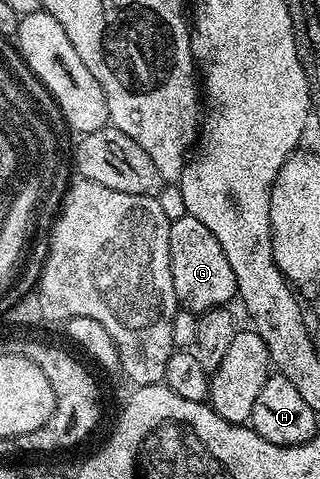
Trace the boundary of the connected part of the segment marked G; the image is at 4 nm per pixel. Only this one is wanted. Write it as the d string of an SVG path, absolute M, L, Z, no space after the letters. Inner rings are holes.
M186 216L171 222L169 263L175 299L184 310L198 315L236 300L233 267L229 267L229 259L225 259L225 251L221 251L221 243L217 243L213 231L198 219Z

